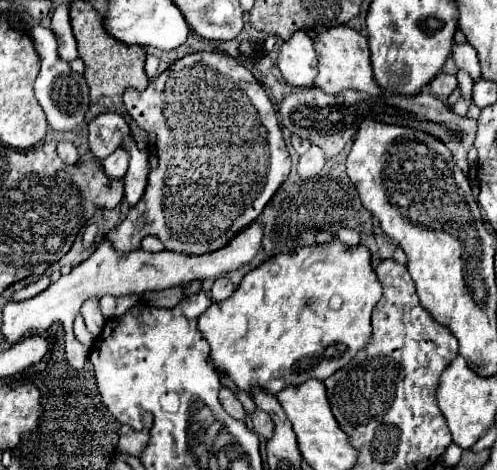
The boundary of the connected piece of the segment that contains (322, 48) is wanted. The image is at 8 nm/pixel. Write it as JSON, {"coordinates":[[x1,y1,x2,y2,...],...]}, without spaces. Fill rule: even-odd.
{"coordinates":[[334,26,320,32,314,38,314,48,318,52,318,76,314,86,324,90,326,94,338,94,342,90,358,90,366,94,380,94,380,86,376,86,370,66,370,50,368,40,350,26]]}

